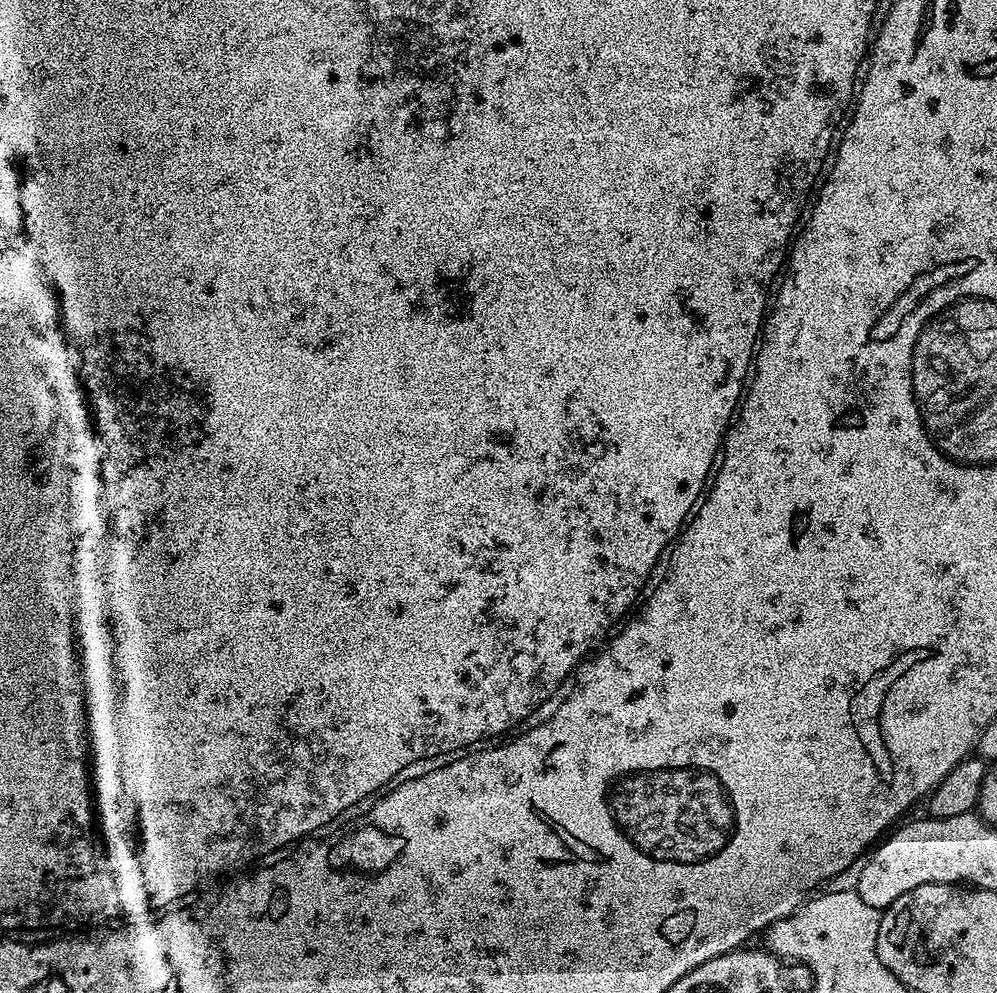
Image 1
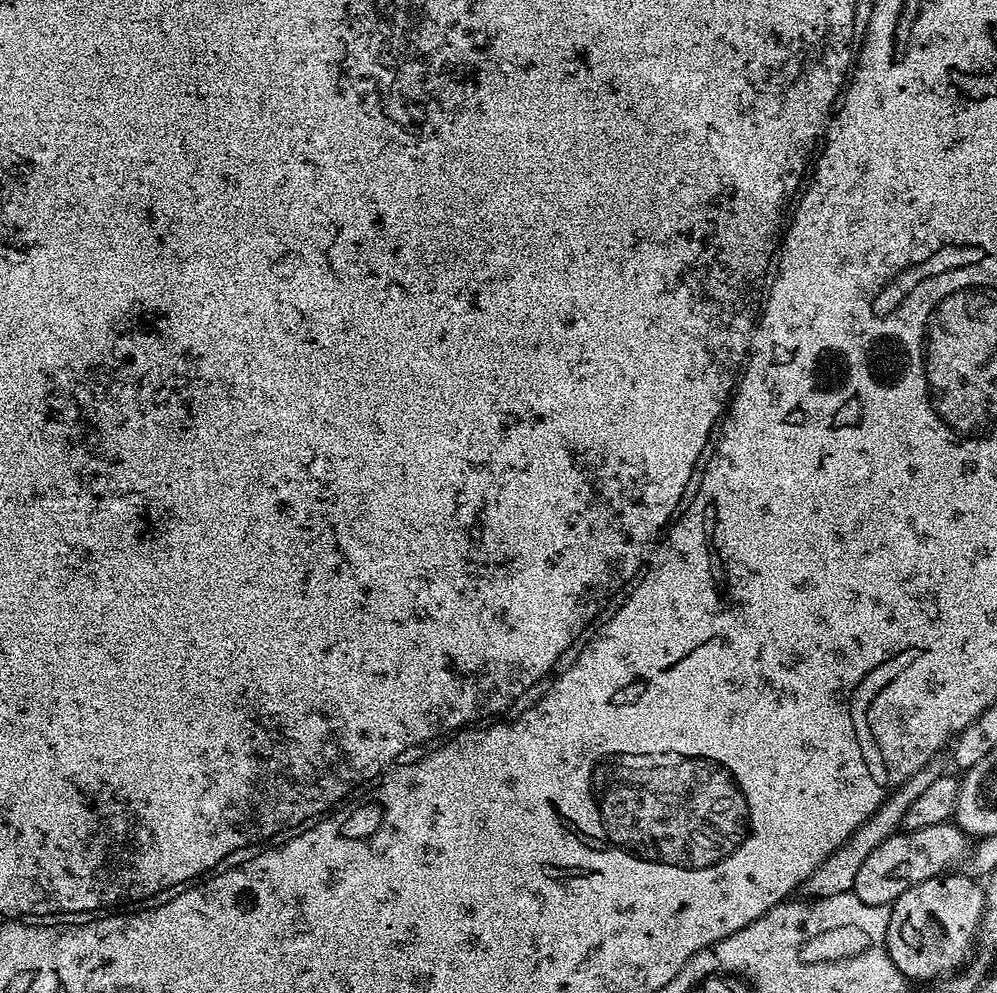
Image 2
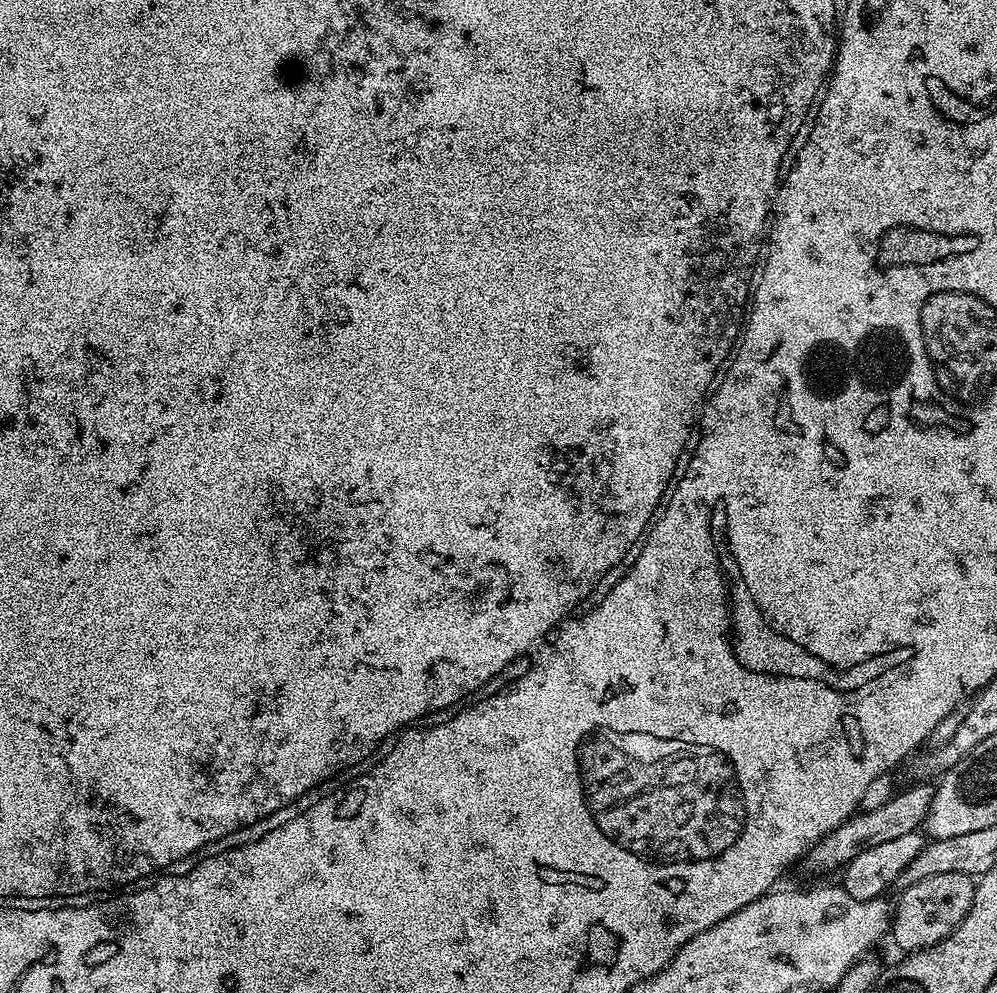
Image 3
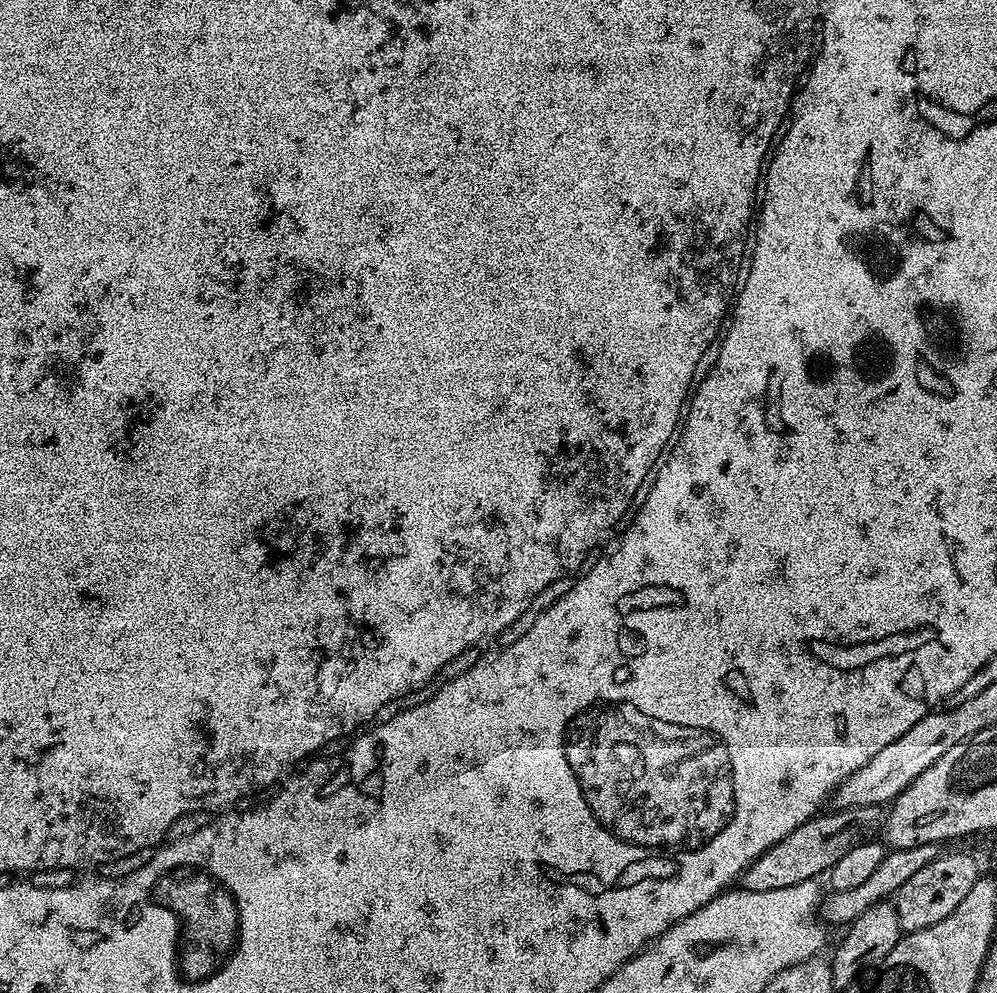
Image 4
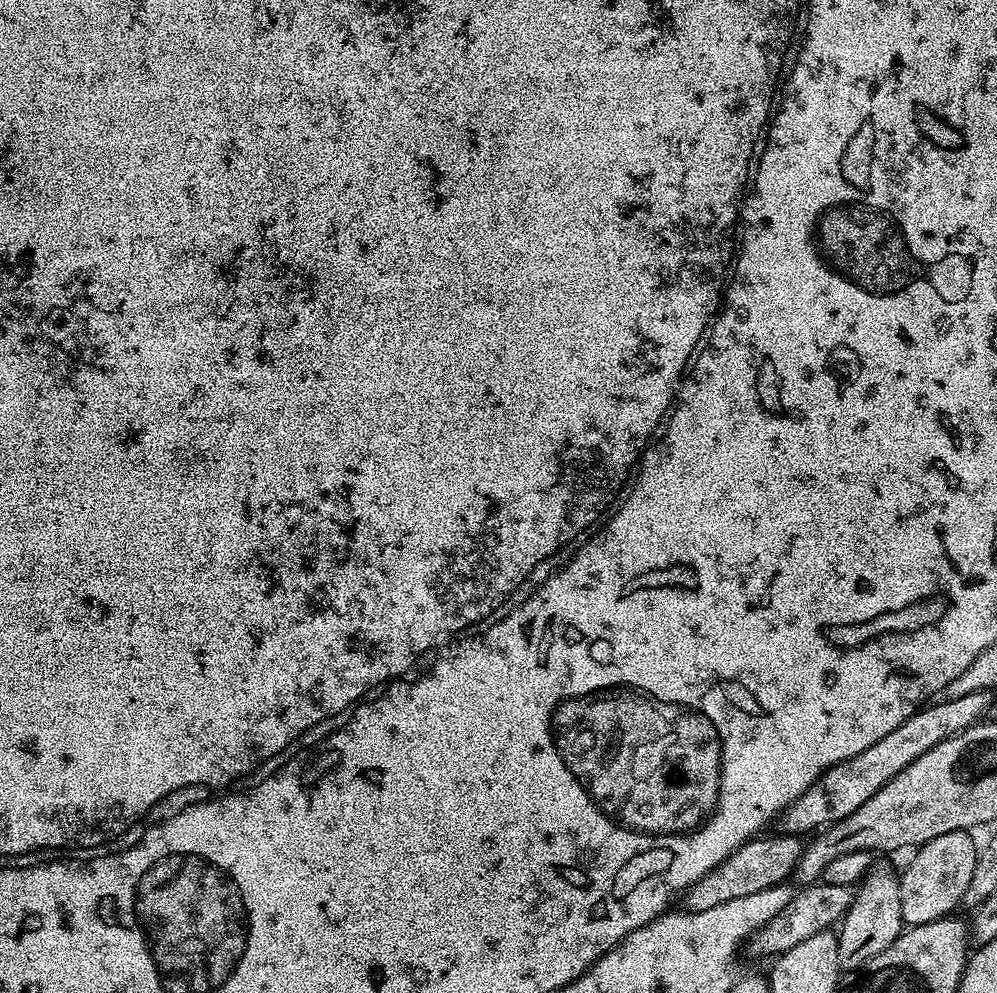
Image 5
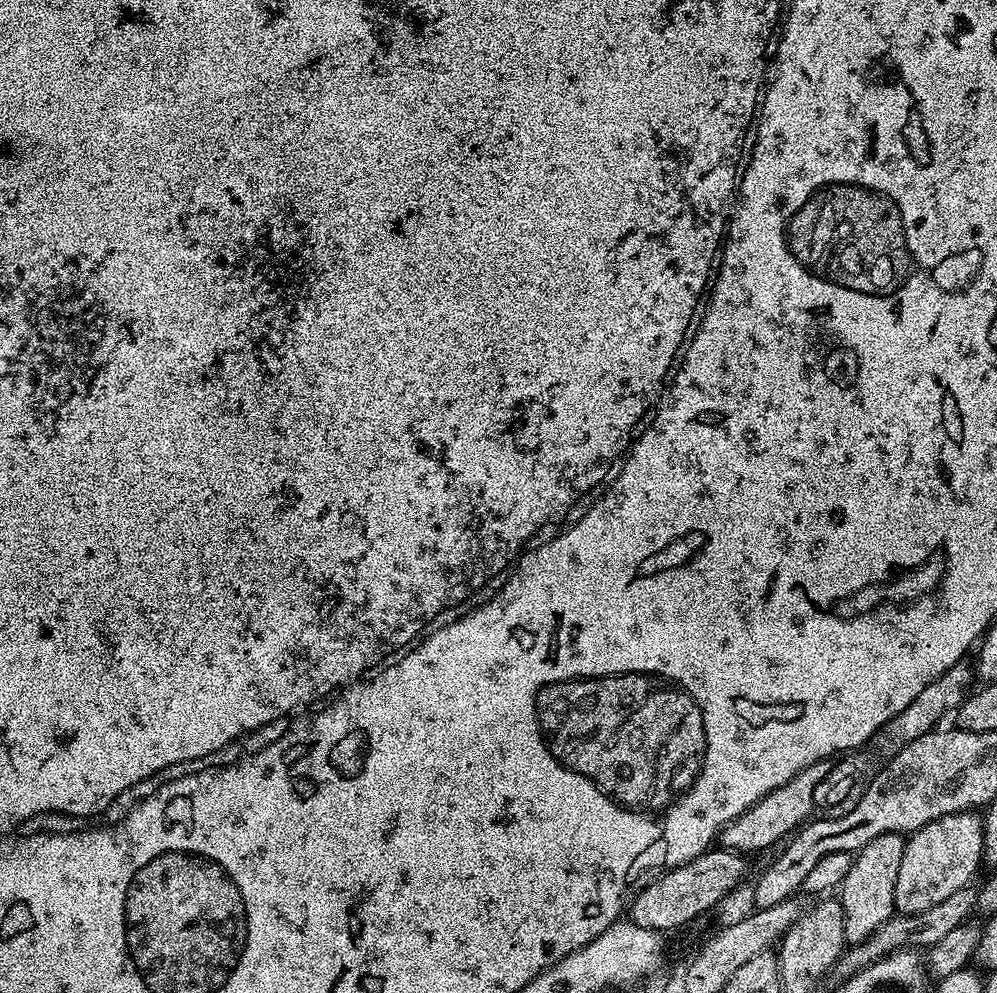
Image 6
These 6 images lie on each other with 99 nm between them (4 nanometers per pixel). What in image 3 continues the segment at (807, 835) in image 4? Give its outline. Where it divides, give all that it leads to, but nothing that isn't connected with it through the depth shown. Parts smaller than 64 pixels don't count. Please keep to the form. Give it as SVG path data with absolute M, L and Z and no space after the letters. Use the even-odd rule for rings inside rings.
M931 783L928 784L916 784L913 788L882 801L877 808L872 808L869 812L857 811L855 816L842 822L842 826L830 830L813 848L809 848L802 864L814 875L820 876L834 868L843 869L845 864L849 864L863 848L868 848L871 844L894 842L894 838L903 838L905 834L917 831L923 825L930 810L930 802L936 793L935 787Z

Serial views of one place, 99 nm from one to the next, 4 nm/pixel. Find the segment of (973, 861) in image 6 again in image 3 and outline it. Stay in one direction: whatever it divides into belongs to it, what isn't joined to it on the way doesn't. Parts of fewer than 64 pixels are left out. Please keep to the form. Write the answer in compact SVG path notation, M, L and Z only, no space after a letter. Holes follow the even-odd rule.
M934 874L934 878L922 878L914 886L903 889L900 901L894 904L894 915L890 920L890 936L905 953L929 948L946 938L962 922L970 910L976 885L973 877L966 874Z

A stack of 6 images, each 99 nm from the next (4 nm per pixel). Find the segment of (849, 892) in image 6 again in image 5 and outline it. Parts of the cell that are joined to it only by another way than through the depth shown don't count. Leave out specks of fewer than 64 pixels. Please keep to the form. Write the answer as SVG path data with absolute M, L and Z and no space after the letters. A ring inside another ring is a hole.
M873 863L855 889L844 919L838 925L838 958L841 969L855 970L886 951L906 925L902 918L900 876L888 864Z

